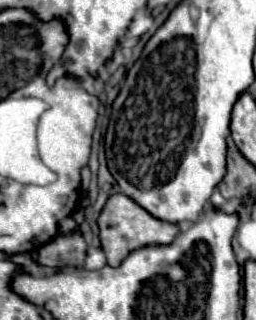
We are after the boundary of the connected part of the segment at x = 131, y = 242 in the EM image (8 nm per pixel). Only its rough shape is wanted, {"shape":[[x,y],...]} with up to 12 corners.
{"shape":[[124,194],[98,216],[110,266],[138,248],[166,246],[178,224]]}

